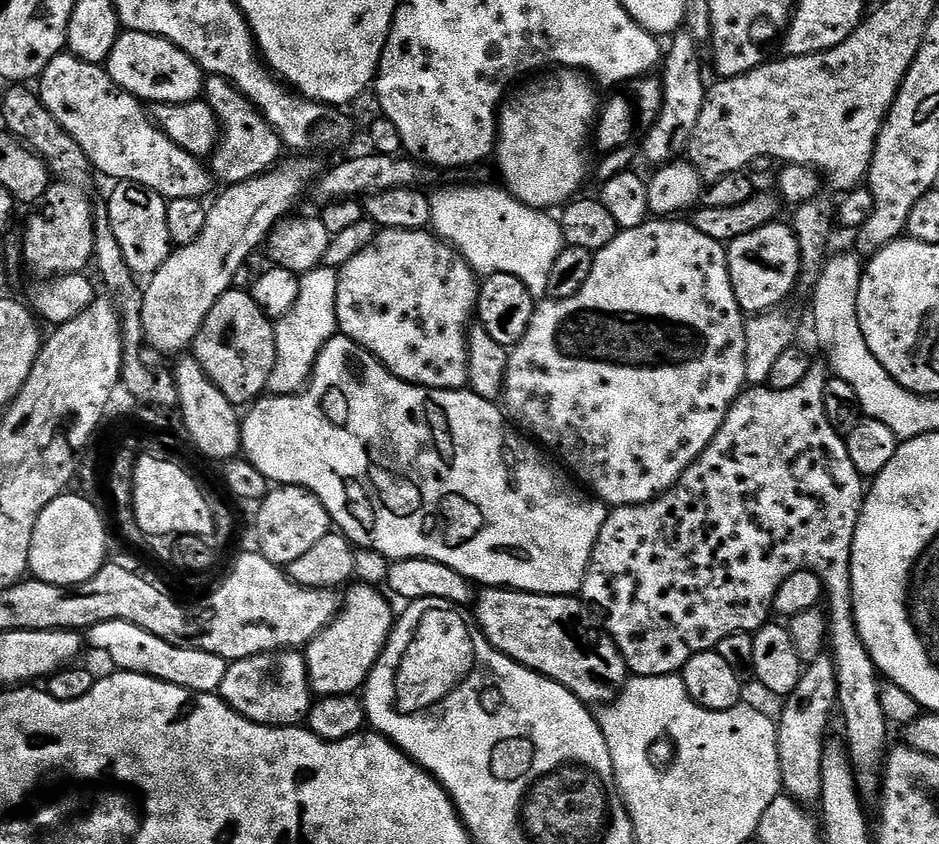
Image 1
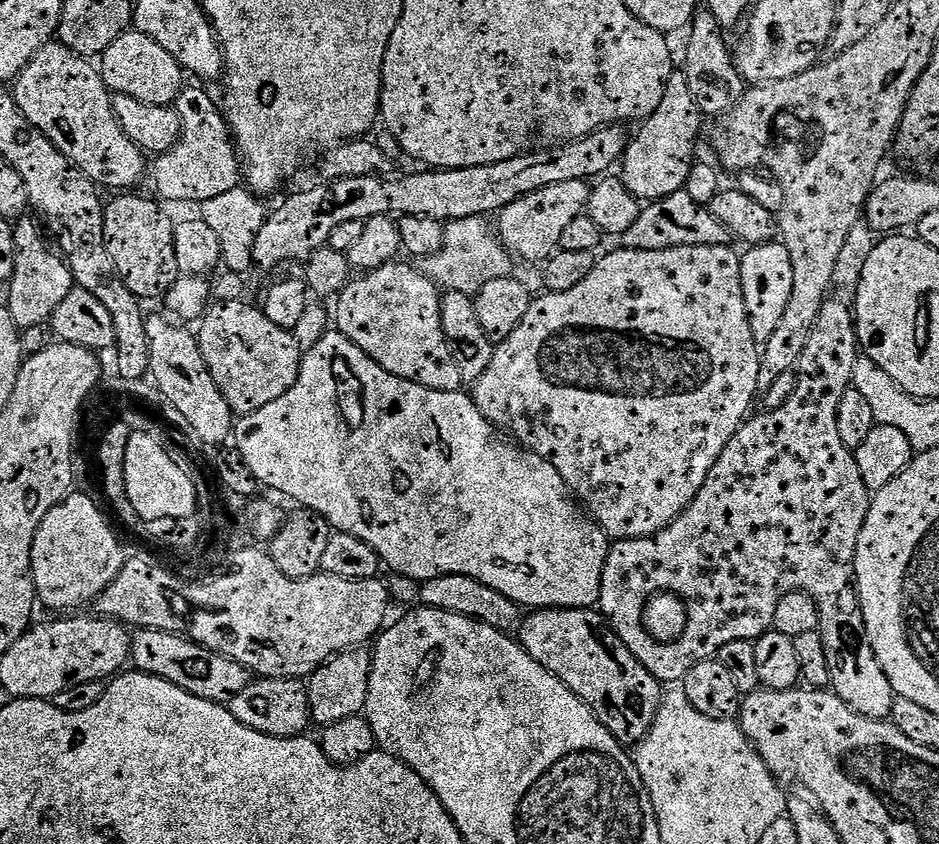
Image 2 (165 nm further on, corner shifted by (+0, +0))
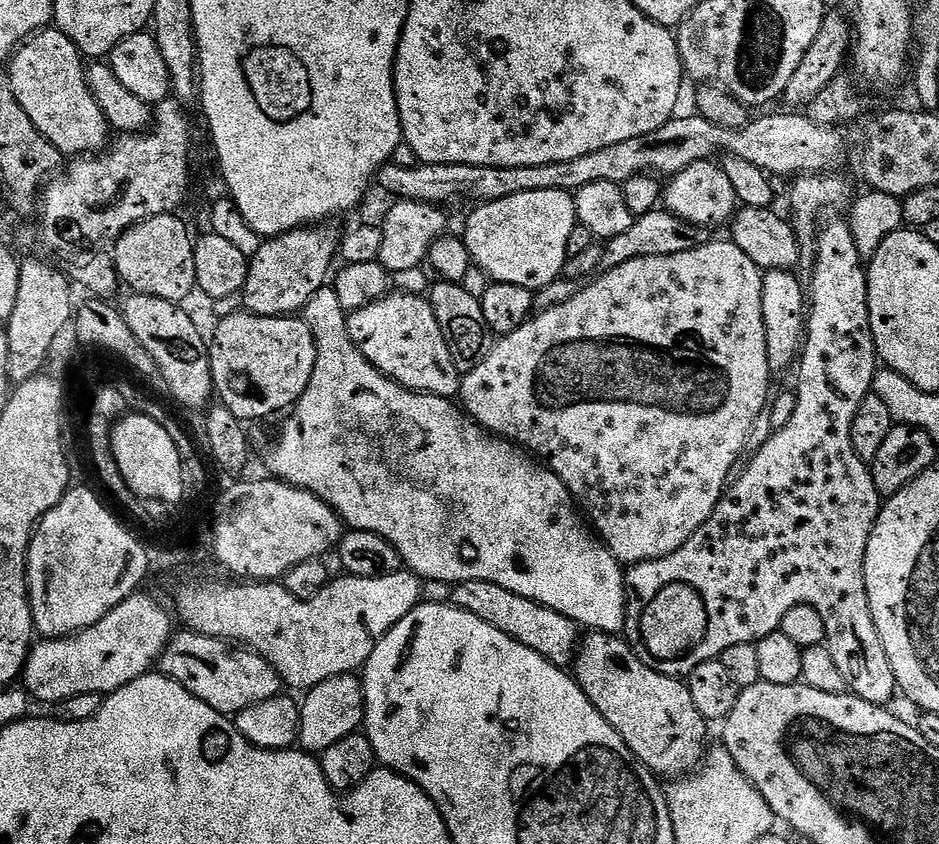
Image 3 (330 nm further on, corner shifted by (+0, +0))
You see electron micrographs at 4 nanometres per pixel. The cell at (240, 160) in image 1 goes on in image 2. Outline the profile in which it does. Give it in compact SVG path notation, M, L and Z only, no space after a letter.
M185 86L176 97L180 141L169 152L159 153L155 157L156 165L150 168L150 180L152 176L155 195L161 201L177 200L180 204L199 206L204 200L217 198L242 184L242 161L221 105L212 101L211 94L204 89L207 87L196 87L200 88Z

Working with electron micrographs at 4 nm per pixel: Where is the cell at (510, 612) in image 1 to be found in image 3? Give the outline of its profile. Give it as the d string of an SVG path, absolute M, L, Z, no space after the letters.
M592 632L585 636L584 645L579 645L574 656L574 679L649 772L666 771L668 760L702 760L709 755L709 721L694 706L683 679L663 676L646 666L619 635Z

